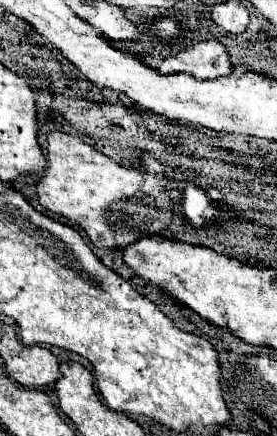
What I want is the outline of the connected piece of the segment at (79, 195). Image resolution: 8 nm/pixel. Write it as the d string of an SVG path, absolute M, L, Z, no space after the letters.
M59 131L49 133L47 161L49 165L37 181L39 203L77 223L95 247L117 249L141 237L159 235L175 217L175 211L167 205L171 199L163 193L165 185L161 177L143 169L127 169L79 137Z

